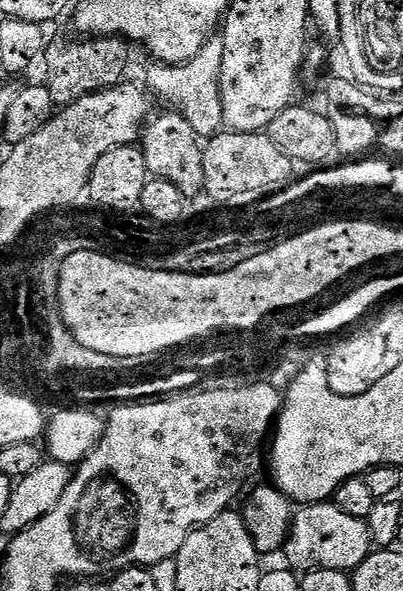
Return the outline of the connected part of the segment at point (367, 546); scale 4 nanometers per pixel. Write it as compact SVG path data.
M332 503L301 505L293 514L293 524L289 527L289 538L283 546L283 554L293 571L312 571L314 569L344 569L356 571L369 558L374 548L373 536L369 534L368 524L355 515L346 515Z

